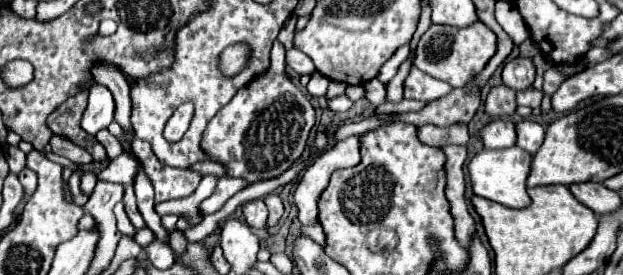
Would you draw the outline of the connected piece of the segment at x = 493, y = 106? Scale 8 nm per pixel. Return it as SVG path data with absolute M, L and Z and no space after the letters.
M505 85L493 87L485 99L485 113L489 117L509 117L515 113L517 103L515 103L515 91L507 89Z

